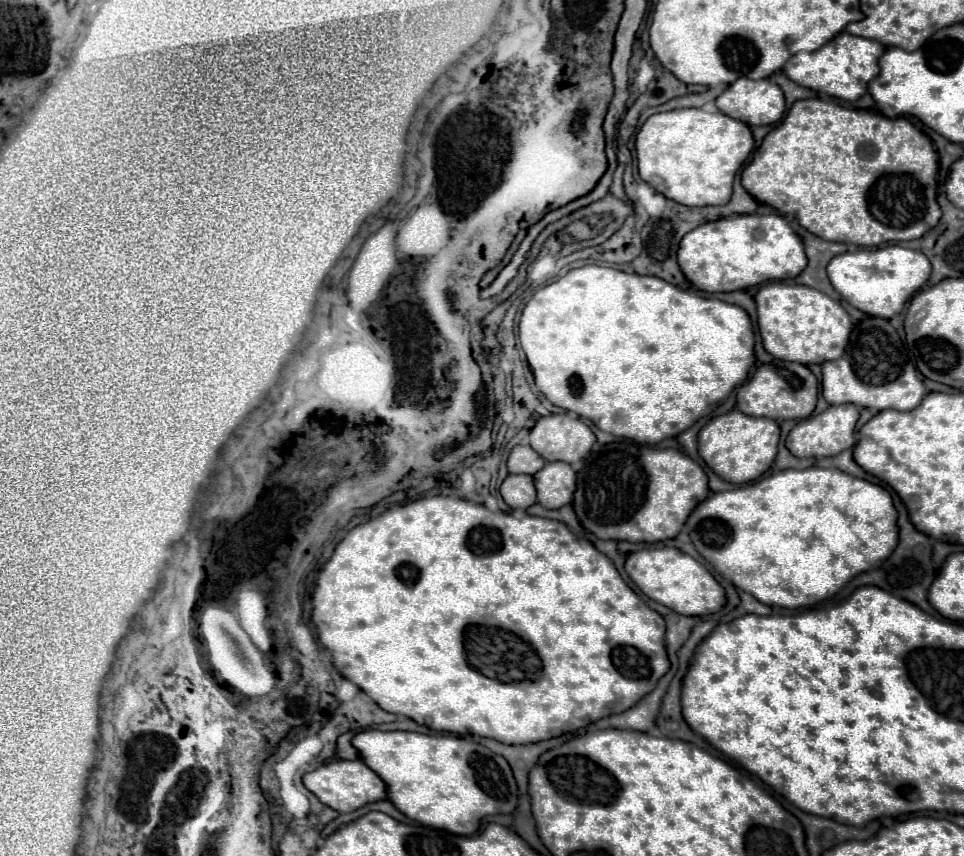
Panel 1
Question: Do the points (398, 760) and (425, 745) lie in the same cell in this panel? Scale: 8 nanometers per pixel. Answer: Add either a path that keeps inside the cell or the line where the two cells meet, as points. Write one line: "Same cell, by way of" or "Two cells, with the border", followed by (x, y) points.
Same cell, by way of (408, 760)

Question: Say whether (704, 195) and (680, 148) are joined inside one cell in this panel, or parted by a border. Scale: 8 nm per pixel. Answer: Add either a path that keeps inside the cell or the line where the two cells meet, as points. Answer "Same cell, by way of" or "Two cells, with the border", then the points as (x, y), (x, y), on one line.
Same cell, by way of (692, 172)

